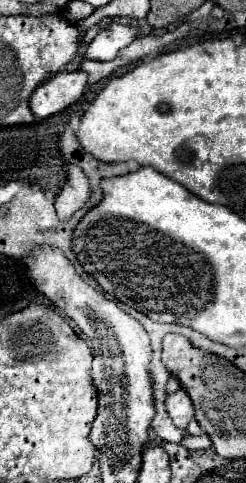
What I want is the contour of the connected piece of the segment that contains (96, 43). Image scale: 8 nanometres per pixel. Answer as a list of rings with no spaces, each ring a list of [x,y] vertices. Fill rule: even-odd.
[[[110,23],[88,45],[84,57],[90,61],[112,61],[120,49],[130,45],[138,37],[138,29],[130,25]]]

